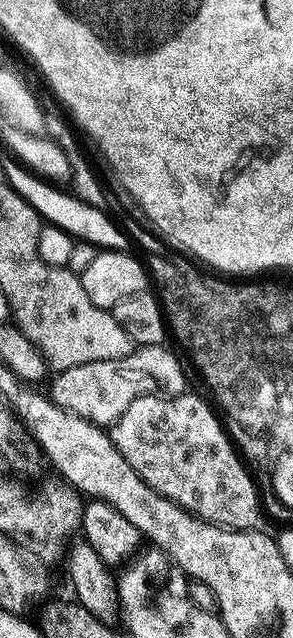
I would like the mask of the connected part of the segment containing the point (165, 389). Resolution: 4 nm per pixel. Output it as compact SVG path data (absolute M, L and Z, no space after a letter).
M166 345L141 346L132 349L131 354L121 360L97 360L89 364L77 364L77 368L60 370L54 375L55 383L53 383L54 378L50 383L50 386L52 386L51 390L49 389L49 397L52 402L56 402L61 408L89 420L94 426L110 427L111 423L116 422L125 412L125 408L129 408L129 404L133 404L133 400L137 400L141 396L146 394L174 396L184 393L188 389L187 374L183 371L178 356L167 349Z

